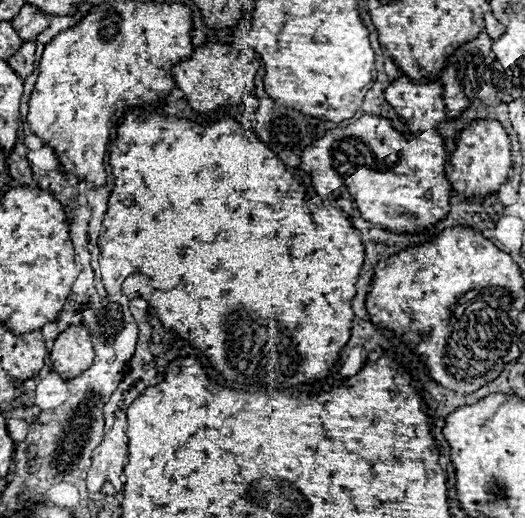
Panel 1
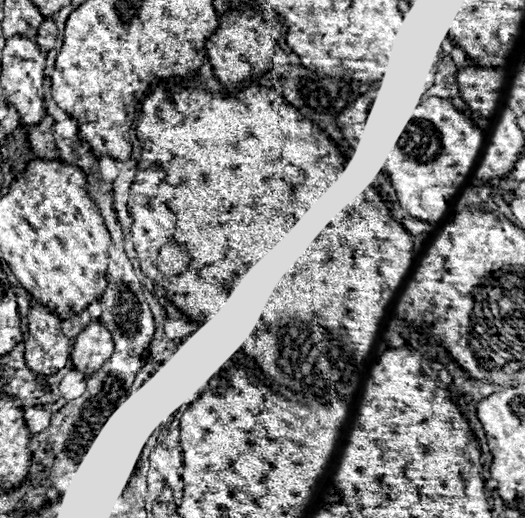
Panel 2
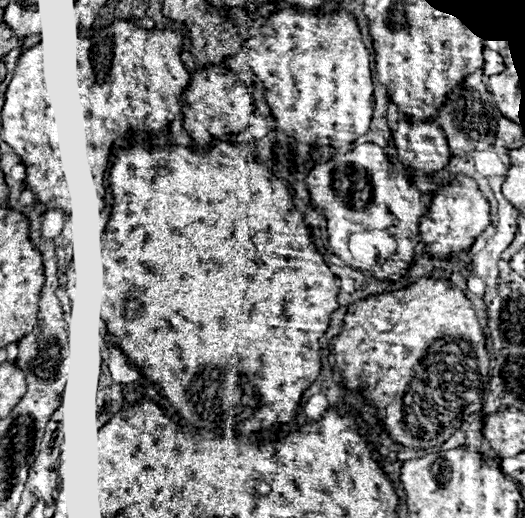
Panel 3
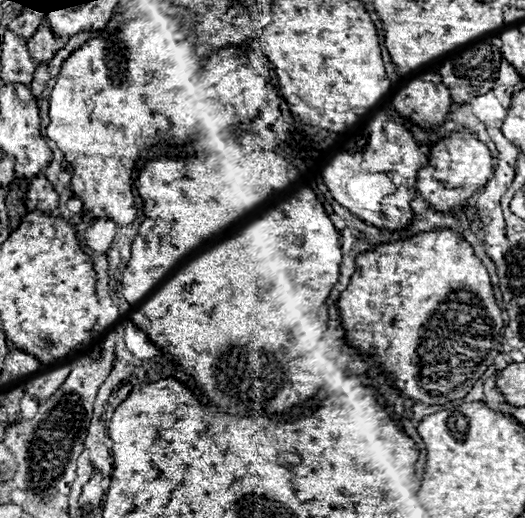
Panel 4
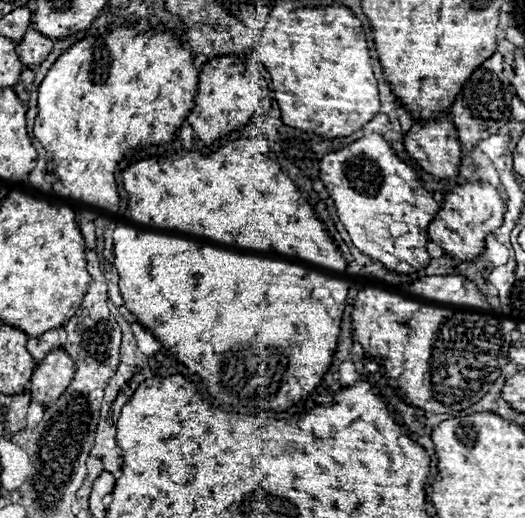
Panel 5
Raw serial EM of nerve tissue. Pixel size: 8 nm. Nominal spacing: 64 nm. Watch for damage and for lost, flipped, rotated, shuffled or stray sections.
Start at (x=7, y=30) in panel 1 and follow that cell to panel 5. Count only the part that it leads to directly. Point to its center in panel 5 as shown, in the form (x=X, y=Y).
(x=7, y=71)

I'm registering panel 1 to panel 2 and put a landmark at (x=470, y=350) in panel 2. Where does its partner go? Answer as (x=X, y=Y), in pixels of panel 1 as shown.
(x=441, y=369)

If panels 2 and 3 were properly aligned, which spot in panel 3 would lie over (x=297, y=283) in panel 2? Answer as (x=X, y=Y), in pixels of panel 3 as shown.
(x=225, y=320)

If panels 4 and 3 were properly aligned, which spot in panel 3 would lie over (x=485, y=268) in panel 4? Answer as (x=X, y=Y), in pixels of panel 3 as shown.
(x=475, y=321)

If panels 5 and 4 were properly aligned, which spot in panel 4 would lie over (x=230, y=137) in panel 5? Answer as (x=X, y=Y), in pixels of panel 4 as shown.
(x=235, y=137)

